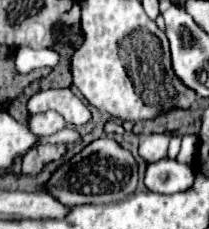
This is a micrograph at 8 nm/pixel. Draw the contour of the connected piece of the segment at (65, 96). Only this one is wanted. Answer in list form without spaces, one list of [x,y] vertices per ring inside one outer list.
[[[50,88],[50,90],[38,92],[36,96],[30,98],[30,102],[28,102],[30,114],[38,114],[38,112],[46,112],[46,110],[58,112],[72,126],[82,126],[92,118],[88,106],[78,96],[74,96],[70,88],[60,88],[60,90]]]

